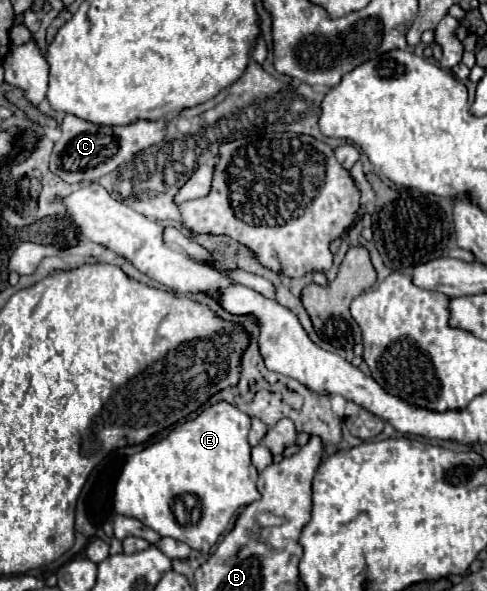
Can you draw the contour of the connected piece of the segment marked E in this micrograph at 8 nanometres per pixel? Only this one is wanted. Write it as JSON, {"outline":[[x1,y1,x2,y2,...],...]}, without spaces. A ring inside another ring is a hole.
{"outline":[[219,401,209,409,201,411,195,419,175,425,167,437,161,441,153,441,149,447,143,447,139,453,131,455,117,479,113,507,119,515,129,515,157,531,159,535,169,535,173,539,181,539,189,543,191,549,209,551,211,545,219,539,229,519,237,509,249,505,259,499,257,495,257,469,251,463,251,447,247,443,247,433,251,427,251,417,227,401],[185,495,195,497,197,505,203,507,185,507,181,501]]}

